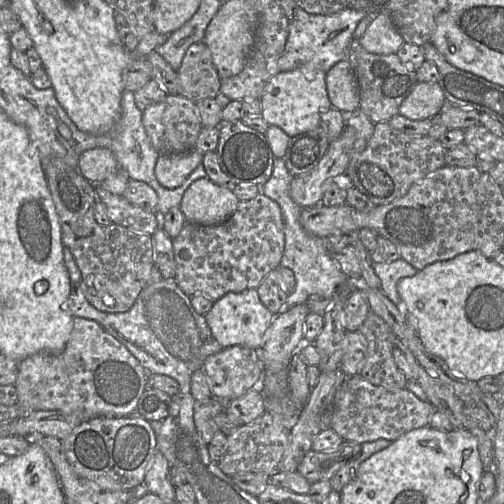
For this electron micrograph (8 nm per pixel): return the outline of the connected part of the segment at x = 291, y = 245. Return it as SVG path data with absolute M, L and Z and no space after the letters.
M276 158L273 161L273 171L269 180L260 187L260 192L271 198L279 205L284 224L284 253L280 261L281 267L290 268L295 275L296 285L290 292L285 306L282 311L300 304L306 304L312 313L323 315L327 306L331 302L336 289L342 284L348 284L353 293L357 288L364 286L359 285L358 279L349 279L349 277L341 270L338 263L333 259L331 253L325 246L325 238L316 237L308 234L300 223L300 214L303 208L296 204L290 196L290 184L294 176L289 172L283 158Z

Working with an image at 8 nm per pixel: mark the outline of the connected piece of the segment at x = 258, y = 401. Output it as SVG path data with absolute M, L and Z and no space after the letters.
M253 388L243 396L227 401L225 412L238 424L248 424L266 411L266 401L258 388Z

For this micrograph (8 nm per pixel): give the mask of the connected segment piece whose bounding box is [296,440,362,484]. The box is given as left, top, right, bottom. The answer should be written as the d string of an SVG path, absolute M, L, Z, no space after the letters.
M344 440L335 451L310 450L296 471L311 484L320 480L330 480L341 467L358 458L361 448L359 443Z

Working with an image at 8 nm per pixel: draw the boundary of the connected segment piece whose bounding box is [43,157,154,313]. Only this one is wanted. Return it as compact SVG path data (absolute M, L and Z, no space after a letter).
M53 157L43 158L43 170L59 218L62 243L71 251L81 272L81 289L87 301L102 312L120 313L129 310L141 290L151 281L151 271L154 267L152 236L114 223L108 226L98 224L93 214L96 201L95 185L88 181L78 168L72 168L63 160Z

